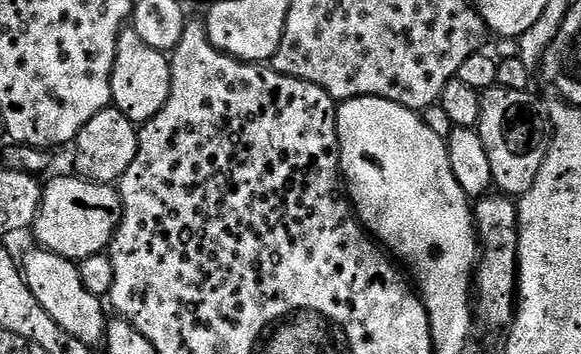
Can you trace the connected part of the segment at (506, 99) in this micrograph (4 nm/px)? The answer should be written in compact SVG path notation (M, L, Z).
M497 85L481 92L482 116L476 130L484 141L484 149L488 149L494 187L507 197L528 193L536 173L540 173L540 165L544 165L544 157L548 157L552 138L550 113L547 104L534 94L533 90L517 91Z

